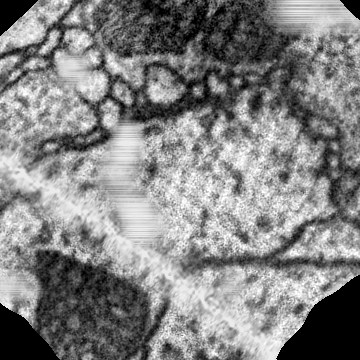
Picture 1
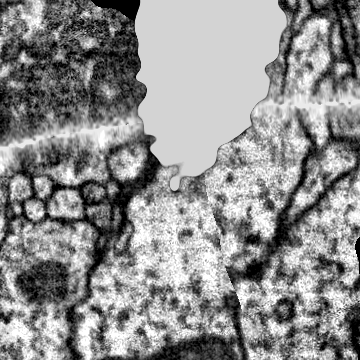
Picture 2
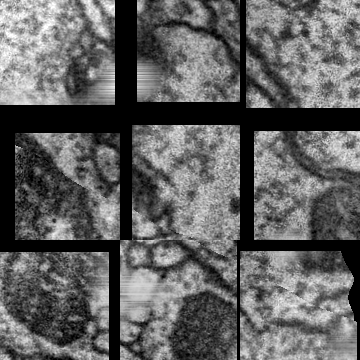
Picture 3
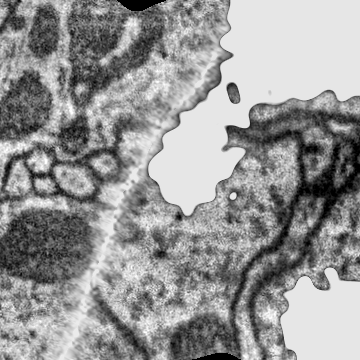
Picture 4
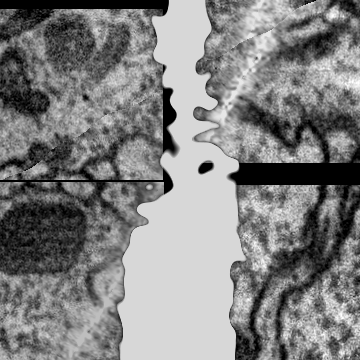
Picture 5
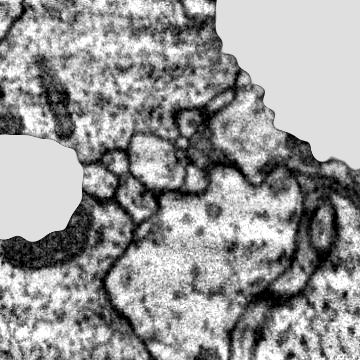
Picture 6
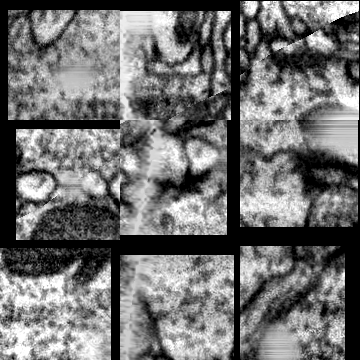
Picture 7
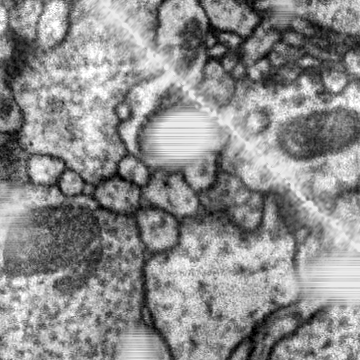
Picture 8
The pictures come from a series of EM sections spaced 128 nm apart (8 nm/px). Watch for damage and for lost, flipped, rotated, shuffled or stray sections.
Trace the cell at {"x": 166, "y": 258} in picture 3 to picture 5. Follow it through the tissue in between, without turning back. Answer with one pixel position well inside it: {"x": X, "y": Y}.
{"x": 123, "y": 196}

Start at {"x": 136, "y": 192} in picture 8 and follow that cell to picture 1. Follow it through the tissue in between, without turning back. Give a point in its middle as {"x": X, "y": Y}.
{"x": 92, "y": 85}

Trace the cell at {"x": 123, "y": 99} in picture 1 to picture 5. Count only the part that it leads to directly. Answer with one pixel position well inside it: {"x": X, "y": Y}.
{"x": 103, "y": 172}

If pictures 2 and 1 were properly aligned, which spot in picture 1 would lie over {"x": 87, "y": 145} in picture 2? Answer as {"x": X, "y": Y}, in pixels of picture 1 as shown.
{"x": 147, "y": 61}

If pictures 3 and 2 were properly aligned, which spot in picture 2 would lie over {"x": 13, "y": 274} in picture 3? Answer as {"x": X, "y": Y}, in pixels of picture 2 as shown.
{"x": 37, "y": 87}

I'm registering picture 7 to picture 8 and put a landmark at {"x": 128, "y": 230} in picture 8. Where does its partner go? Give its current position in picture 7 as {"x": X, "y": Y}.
{"x": 125, "y": 218}

